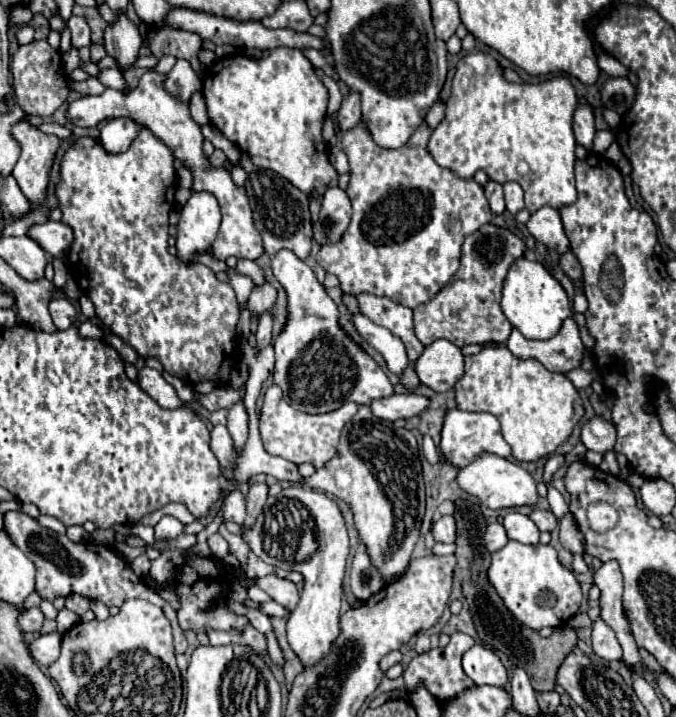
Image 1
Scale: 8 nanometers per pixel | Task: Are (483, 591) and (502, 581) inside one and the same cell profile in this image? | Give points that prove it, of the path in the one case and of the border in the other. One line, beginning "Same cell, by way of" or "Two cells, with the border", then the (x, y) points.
Two cells, with the border (491, 556), (491, 563), (489, 563), (489, 568), (487, 569), (487, 579), (494, 586), (498, 596), (503, 600), (504, 606), (508, 610)

